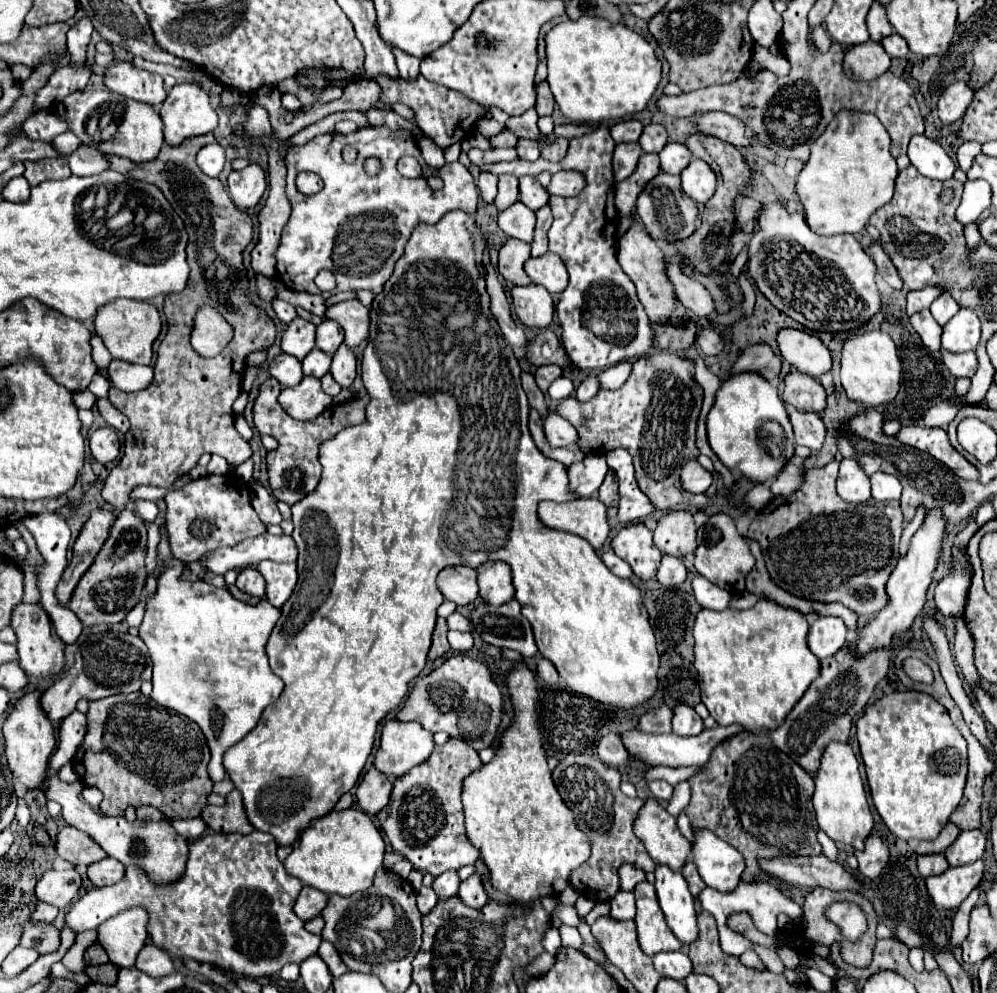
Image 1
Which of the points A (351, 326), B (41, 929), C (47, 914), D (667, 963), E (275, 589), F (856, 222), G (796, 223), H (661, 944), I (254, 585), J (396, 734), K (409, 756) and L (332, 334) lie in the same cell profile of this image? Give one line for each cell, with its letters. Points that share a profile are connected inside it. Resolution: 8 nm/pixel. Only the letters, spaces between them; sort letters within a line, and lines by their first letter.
A
B
C
D
E
F
G
H
I
J K
L

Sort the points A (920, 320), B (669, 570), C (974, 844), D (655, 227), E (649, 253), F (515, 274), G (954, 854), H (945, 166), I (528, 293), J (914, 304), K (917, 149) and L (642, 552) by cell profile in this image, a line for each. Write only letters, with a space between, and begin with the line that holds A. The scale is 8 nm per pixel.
A
B
C G
D
E
F
H K
I
J
L

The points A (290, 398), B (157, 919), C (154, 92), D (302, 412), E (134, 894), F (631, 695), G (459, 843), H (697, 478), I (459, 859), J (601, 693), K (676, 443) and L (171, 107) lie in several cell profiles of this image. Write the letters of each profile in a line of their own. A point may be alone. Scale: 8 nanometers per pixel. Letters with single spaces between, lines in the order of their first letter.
A D
B E
C
F J
G I
H
K
L

